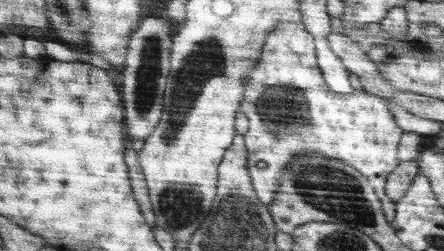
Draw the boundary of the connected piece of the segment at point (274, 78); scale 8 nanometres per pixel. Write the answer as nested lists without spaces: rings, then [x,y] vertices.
[[[282,23],[278,25],[278,31],[270,35],[270,41],[265,41],[266,45],[262,55],[262,63],[258,63],[258,71],[254,75],[250,73],[250,87],[245,87],[245,97],[240,107],[240,112],[248,117],[248,132],[243,136],[245,147],[248,149],[249,174],[252,176],[253,188],[260,197],[262,203],[267,206],[273,202],[278,190],[278,180],[282,176],[281,171],[286,165],[292,162],[296,154],[306,154],[306,151],[316,152],[316,154],[326,155],[325,158],[340,159],[346,165],[351,165],[366,177],[372,185],[374,192],[381,200],[384,208],[385,218],[392,225],[394,219],[394,205],[386,193],[384,193],[384,183],[386,177],[396,169],[400,163],[398,160],[398,145],[402,137],[402,129],[396,123],[396,117],[392,117],[392,112],[386,109],[384,98],[367,94],[366,92],[354,91],[348,95],[347,99],[336,93],[325,82],[325,76],[318,67],[316,43],[313,35],[302,29],[302,25],[290,25]]]

